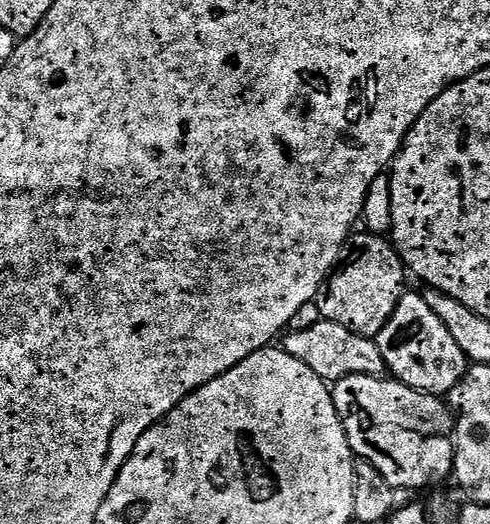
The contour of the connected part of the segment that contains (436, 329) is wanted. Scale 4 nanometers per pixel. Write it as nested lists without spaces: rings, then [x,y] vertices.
[[[419,292],[404,293],[393,316],[389,316],[389,324],[381,328],[374,340],[377,348],[381,348],[381,356],[390,377],[422,394],[450,395],[469,369],[465,352],[461,352],[457,340],[449,336],[449,328],[441,324],[441,319],[433,313],[429,304],[425,304],[422,293]]]

